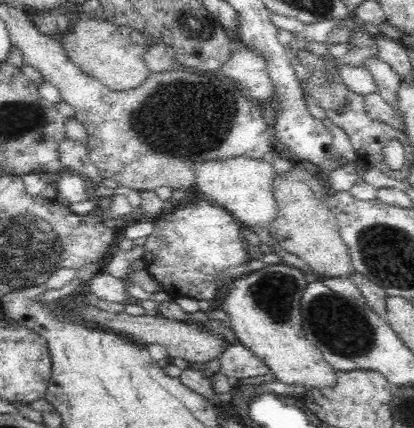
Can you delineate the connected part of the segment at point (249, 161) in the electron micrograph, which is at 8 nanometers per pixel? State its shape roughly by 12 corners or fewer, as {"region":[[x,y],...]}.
{"region":[[269,159],[193,162],[196,194],[245,230],[276,218]]}

